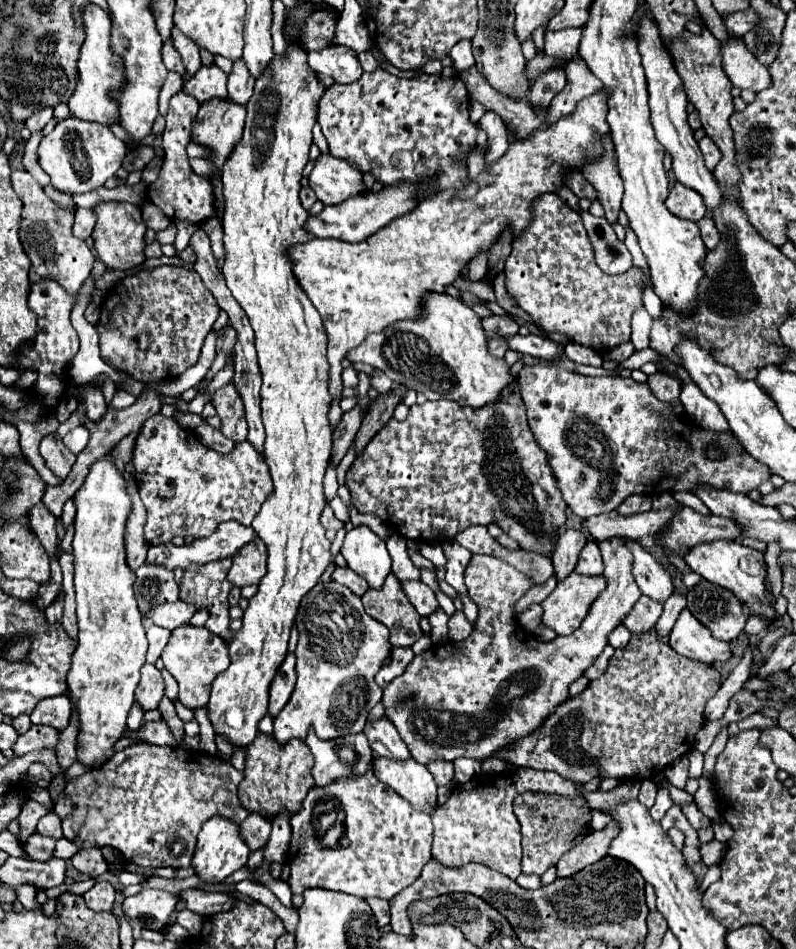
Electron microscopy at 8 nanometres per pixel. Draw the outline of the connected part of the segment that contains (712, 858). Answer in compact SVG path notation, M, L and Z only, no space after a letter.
M714 839L714 841L710 841L710 843L704 843L704 845L700 847L700 851L702 851L702 861L704 861L706 865L714 865L714 863L720 863L720 861L724 859L724 855L726 855L726 845Z

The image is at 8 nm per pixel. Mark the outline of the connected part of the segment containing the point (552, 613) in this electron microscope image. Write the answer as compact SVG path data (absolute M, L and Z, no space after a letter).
M572 573L560 579L556 589L542 601L542 625L554 629L558 635L574 633L602 587L606 587L602 575L586 577Z

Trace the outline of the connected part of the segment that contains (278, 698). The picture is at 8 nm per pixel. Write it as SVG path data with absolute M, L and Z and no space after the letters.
M294 652L287 654L284 663L280 665L276 677L272 679L272 685L270 685L270 715L276 717L280 713L280 709L288 703L292 691L294 691L296 683L296 671L295 671L296 657Z

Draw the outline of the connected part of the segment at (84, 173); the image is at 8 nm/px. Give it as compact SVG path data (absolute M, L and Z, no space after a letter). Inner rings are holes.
M68 117L60 121L50 135L40 141L38 163L50 175L58 191L76 195L102 187L120 167L126 157L126 145L106 125Z

